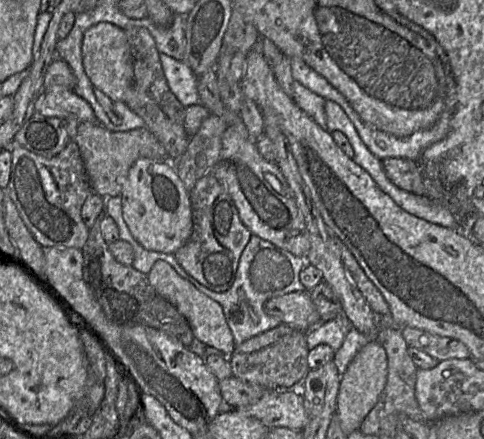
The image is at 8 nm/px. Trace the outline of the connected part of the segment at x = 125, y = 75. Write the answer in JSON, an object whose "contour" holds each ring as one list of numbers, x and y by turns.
{"contour":[[98,23,90,27,82,40,82,63,92,85,112,101,122,101,133,83,133,56,125,30,112,23]]}

